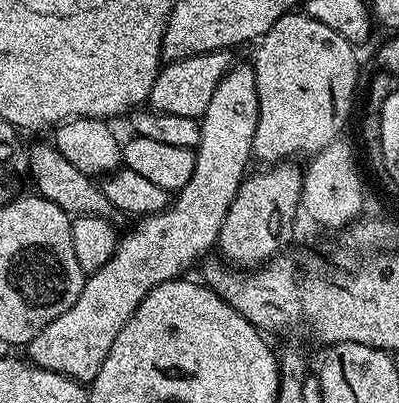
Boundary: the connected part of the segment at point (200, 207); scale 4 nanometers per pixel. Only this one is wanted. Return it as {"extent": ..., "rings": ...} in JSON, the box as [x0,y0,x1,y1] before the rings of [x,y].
{"extent":[25,65,258,384],"rings":[[[232,65],[217,84],[217,92],[213,92],[209,108],[205,108],[200,121],[199,145],[195,150],[195,167],[193,176],[189,176],[189,184],[185,184],[185,188],[174,195],[173,201],[160,214],[138,219],[134,223],[136,226],[127,235],[124,233],[120,237],[119,247],[113,252],[109,264],[94,271],[84,281],[81,296],[77,296],[77,304],[73,304],[73,308],[66,312],[61,312],[61,316],[57,316],[53,324],[41,328],[35,339],[27,343],[25,354],[28,354],[26,357],[34,365],[69,376],[76,382],[90,384],[97,372],[101,372],[101,364],[105,356],[109,356],[109,348],[113,348],[117,332],[121,332],[133,312],[137,312],[141,300],[145,300],[145,296],[149,296],[149,292],[153,292],[157,284],[180,277],[195,261],[198,263],[216,249],[221,224],[225,224],[225,212],[229,212],[229,204],[233,204],[233,196],[237,196],[237,188],[248,173],[247,161],[252,161],[253,158],[251,149],[253,136],[257,132],[258,111],[254,65]]]}

